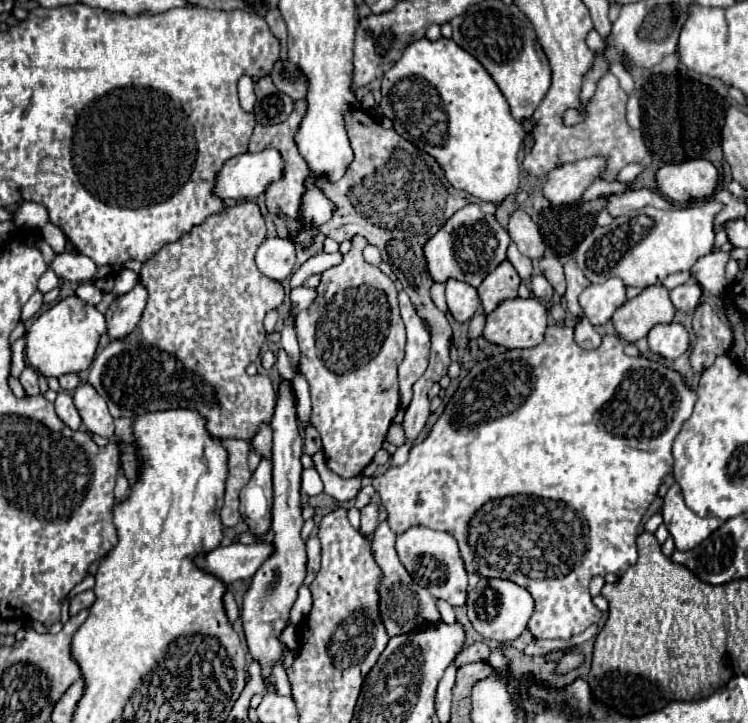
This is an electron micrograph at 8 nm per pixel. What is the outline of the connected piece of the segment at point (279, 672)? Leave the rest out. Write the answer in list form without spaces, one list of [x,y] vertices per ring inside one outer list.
[[[282,662],[272,664],[272,688],[282,696],[290,696],[290,684],[288,684],[286,672],[282,668]]]

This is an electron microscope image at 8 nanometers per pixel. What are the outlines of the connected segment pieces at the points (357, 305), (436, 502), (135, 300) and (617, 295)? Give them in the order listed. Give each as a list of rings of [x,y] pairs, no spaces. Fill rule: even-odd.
[[[360,234],[352,238],[352,248],[344,254],[344,260],[338,266],[322,272],[320,284],[316,288],[316,300],[308,310],[296,316],[300,370],[310,384],[312,396],[310,422],[320,432],[326,466],[342,478],[358,476],[372,462],[374,454],[384,444],[392,418],[400,410],[398,366],[404,360],[406,332],[398,312],[398,292],[394,282],[384,272],[364,260],[362,250],[366,244],[368,240]]]
[[[554,324],[546,330],[544,342],[534,348],[524,350],[506,350],[498,356],[486,358],[478,362],[468,376],[460,382],[456,396],[452,402],[448,402],[444,414],[434,424],[432,432],[426,440],[420,444],[414,444],[408,456],[408,462],[404,466],[394,466],[390,472],[384,472],[382,476],[374,478],[374,488],[378,490],[382,504],[388,512],[388,524],[390,528],[400,534],[408,530],[414,524],[424,524],[432,530],[444,530],[452,534],[458,540],[460,554],[464,558],[468,572],[478,572],[486,578],[506,578],[512,580],[532,594],[536,602],[536,610],[528,622],[530,632],[534,638],[570,638],[580,632],[584,632],[590,624],[596,624],[600,620],[600,612],[594,610],[594,604],[590,602],[588,586],[594,576],[606,576],[608,572],[622,576],[638,558],[636,554],[636,536],[638,536],[638,524],[656,498],[656,492],[664,480],[666,474],[672,474],[672,442],[676,434],[680,432],[680,426],[690,418],[692,408],[696,404],[696,390],[686,386],[680,372],[666,368],[660,362],[648,360],[644,356],[626,356],[624,354],[624,342],[612,334],[604,336],[602,344],[596,350],[584,350],[574,342],[574,328],[564,324]],[[512,496],[534,496],[534,498],[518,498],[516,502],[498,502],[502,498]]]
[[[140,282],[128,294],[118,296],[106,312],[108,336],[124,338],[126,334],[130,334],[144,312],[146,300],[148,300],[148,290]]]
[[[608,278],[602,284],[590,284],[580,294],[580,306],[594,326],[608,322],[616,308],[620,308],[626,300],[626,286],[620,282],[620,278]]]

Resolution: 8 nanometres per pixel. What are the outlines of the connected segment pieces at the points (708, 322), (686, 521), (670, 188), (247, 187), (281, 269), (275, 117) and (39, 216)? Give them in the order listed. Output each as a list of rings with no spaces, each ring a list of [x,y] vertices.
[[[700,304],[696,308],[692,328],[696,332],[696,346],[692,350],[690,364],[694,372],[702,372],[714,362],[718,354],[726,354],[730,350],[732,330],[708,304]]]
[[[674,482],[668,488],[668,494],[664,496],[664,508],[662,508],[664,524],[668,532],[672,534],[678,550],[692,550],[700,542],[704,542],[720,524],[720,518],[700,518],[696,516],[682,498],[680,486]]]
[[[688,160],[682,164],[664,164],[656,172],[658,192],[674,204],[692,204],[714,194],[718,172],[708,160]]]
[[[262,150],[262,152],[246,152],[240,154],[236,158],[230,158],[224,166],[222,172],[218,176],[220,182],[220,190],[222,190],[222,198],[224,200],[252,200],[260,194],[264,194],[264,190],[276,182],[276,178],[280,178],[280,174],[284,174],[284,158],[280,158],[278,150]]]
[[[266,238],[258,252],[256,252],[256,266],[258,270],[272,278],[282,282],[292,274],[296,262],[296,244],[290,238]]]
[[[268,76],[254,82],[256,104],[254,104],[254,118],[260,126],[272,126],[286,122],[294,110],[294,100],[288,94],[280,92]]]
[[[24,202],[14,212],[14,224],[18,228],[42,228],[48,222],[48,210],[44,204]]]

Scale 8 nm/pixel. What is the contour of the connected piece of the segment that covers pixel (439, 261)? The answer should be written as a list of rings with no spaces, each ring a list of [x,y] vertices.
[[[466,204],[426,242],[424,256],[434,282],[446,282],[454,278],[478,288],[480,282],[492,270],[496,270],[500,262],[506,260],[508,244],[510,236],[494,216],[484,214],[478,204]]]

